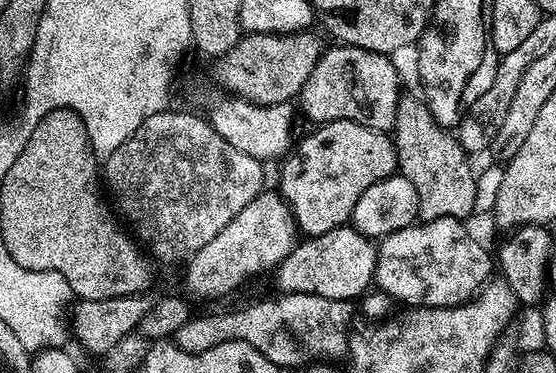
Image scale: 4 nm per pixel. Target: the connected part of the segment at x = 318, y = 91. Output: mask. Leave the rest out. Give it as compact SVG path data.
M332 45L321 54L314 73L306 77L306 85L302 85L298 96L298 107L300 103L316 125L345 119L375 131L391 132L396 126L396 110L402 94L400 75L392 61L377 51Z

